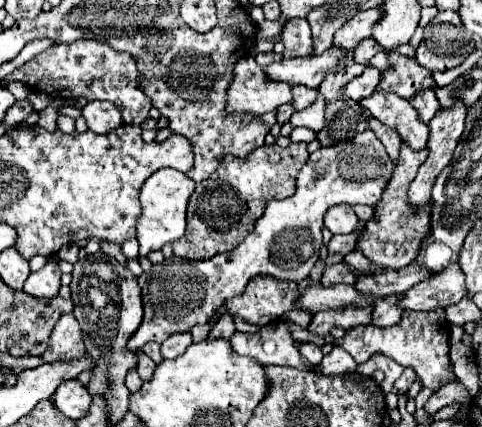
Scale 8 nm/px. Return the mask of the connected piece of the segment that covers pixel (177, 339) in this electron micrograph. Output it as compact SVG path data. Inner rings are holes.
M178 333L178 335L168 337L162 343L162 357L164 359L176 359L178 355L182 355L188 349L190 343L192 343L192 333Z

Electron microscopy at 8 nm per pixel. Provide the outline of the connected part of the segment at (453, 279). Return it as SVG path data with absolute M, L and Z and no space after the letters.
M452 263L436 273L436 277L420 281L412 289L408 289L406 297L400 301L400 307L414 311L428 311L436 307L446 309L448 305L454 305L462 297L466 297L466 293L464 271L460 269L460 263Z

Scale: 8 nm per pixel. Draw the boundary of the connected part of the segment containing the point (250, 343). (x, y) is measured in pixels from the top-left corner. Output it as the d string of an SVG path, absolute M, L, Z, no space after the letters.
M288 323L266 325L258 333L234 333L230 339L238 355L252 357L262 365L286 365L294 369L310 369L308 361L294 347Z

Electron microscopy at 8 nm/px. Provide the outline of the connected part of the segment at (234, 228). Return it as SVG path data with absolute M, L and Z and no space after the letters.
M290 143L288 147L262 145L244 159L224 157L220 169L216 169L208 181L196 183L196 189L188 199L186 235L172 243L174 255L184 259L210 259L218 253L232 251L248 233L252 233L268 201L294 195L296 175L308 161L308 155L306 143Z

